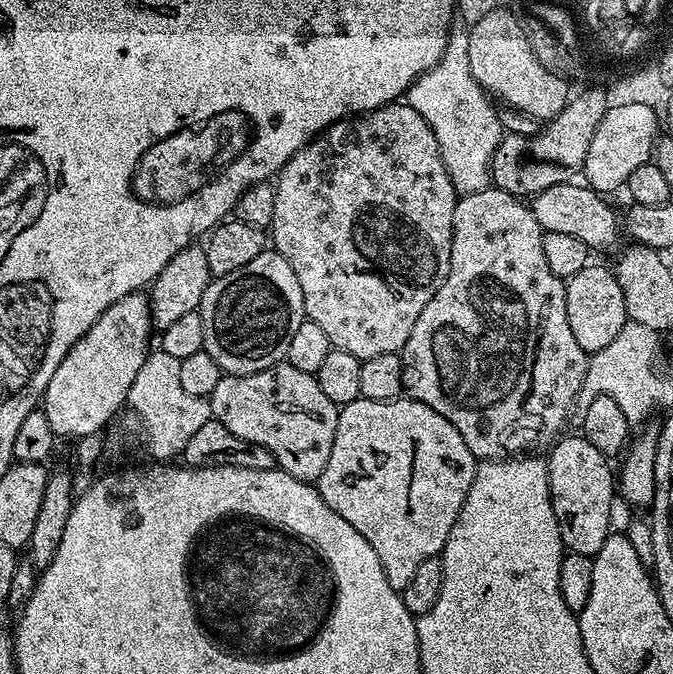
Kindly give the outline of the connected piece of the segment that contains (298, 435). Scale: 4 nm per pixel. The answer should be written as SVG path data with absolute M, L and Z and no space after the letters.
M281 362L245 376L224 374L218 386L214 386L210 399L212 419L222 422L230 434L238 434L238 438L251 444L266 446L274 454L276 467L286 474L299 480L319 481L334 447L340 408L326 398L313 373Z

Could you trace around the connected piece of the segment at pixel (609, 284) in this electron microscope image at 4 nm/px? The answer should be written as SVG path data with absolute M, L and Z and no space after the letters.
M590 262L578 274L574 274L564 285L566 294L566 319L570 322L570 331L574 334L574 339L582 350L589 354L602 350L602 346L610 346L614 338L618 338L618 330L628 323L626 314L626 301L622 299L622 286L618 286L618 278L611 267L603 268L596 262Z

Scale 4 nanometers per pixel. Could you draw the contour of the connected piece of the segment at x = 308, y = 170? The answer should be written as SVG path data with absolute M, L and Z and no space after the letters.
M407 102L384 104L372 112L361 112L358 116L349 116L347 120L338 120L294 153L290 162L286 162L284 169L275 177L274 187L276 193L270 244L282 254L282 258L286 258L286 262L290 262L290 267L298 277L298 286L302 286L305 317L313 320L326 333L333 348L346 350L346 354L354 354L354 358L360 361L375 358L377 354L401 352L406 346L406 338L410 338L410 330L414 330L414 322L418 322L418 314L422 314L426 302L434 298L450 270L454 206L458 199L454 183L443 165L439 141L426 120Z

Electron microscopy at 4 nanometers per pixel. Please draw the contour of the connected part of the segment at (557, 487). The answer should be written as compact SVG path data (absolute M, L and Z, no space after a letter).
M583 434L568 435L561 435L546 456L550 502L554 506L554 518L558 518L565 549L594 557L602 550L602 542L606 542L613 527L612 499L617 499L618 484L614 479L614 468L608 465L611 464L609 457L604 456L602 450L590 446Z

